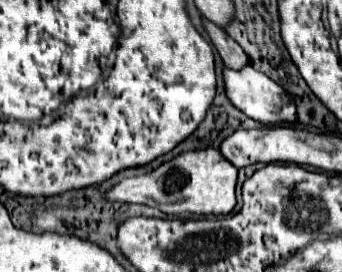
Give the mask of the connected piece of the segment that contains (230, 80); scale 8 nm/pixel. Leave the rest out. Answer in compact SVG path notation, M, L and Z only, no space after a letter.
M246 65L240 71L226 69L224 67L224 83L226 83L226 97L230 103L240 109L244 115L248 115L254 121L260 121L264 125L272 123L294 123L296 121L296 105L294 99L270 77L256 71L252 65Z

